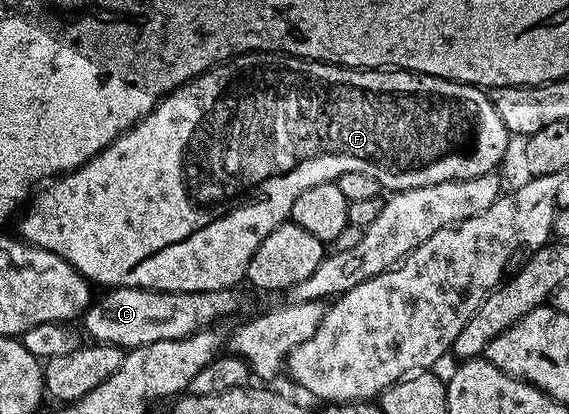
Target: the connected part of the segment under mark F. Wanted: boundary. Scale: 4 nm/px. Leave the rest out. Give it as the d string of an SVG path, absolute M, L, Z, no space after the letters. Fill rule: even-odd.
M251 51L239 54L229 62L223 62L177 86L171 94L159 100L152 112L144 116L131 130L126 130L112 144L108 144L94 158L80 168L71 170L47 181L42 190L29 199L28 205L17 219L21 241L39 246L63 258L95 287L144 288L160 292L212 292L237 287L246 277L248 260L264 244L264 236L272 232L281 222L287 221L292 212L292 204L302 195L304 188L315 184L337 182L344 172L365 172L380 180L387 191L397 192L435 186L445 182L472 180L476 176L495 173L510 146L512 135L504 128L504 120L496 113L485 89L469 86L467 82L449 82L447 78L437 78L431 74L416 74L412 70L397 68L347 68L328 62L316 62L305 58L293 58L278 52ZM126 200L142 200L140 204L126 204ZM22 233L22 234L21 234ZM146 234L146 238L142 238Z

